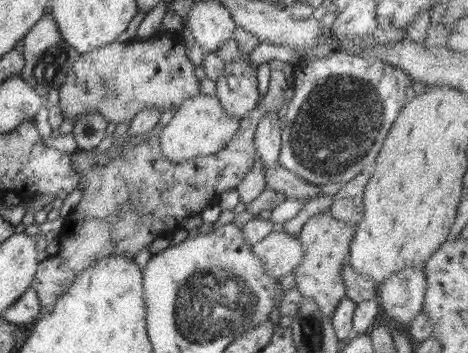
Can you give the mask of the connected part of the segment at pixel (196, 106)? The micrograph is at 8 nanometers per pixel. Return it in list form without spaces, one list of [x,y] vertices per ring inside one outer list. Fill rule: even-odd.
[[[199,94],[185,98],[176,109],[171,121],[158,135],[162,154],[175,163],[186,162],[194,157],[207,156],[227,147],[238,132],[240,119],[225,111],[216,95]]]

